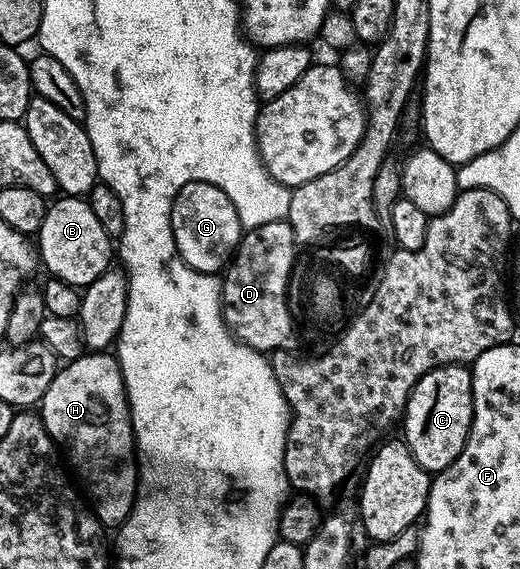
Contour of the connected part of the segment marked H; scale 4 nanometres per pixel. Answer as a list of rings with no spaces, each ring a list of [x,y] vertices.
[[[86,351],[74,360],[67,360],[42,392],[40,420],[51,442],[66,448],[71,467],[94,500],[95,518],[103,526],[118,527],[130,513],[136,496],[138,470],[122,376],[117,360],[108,354]]]

